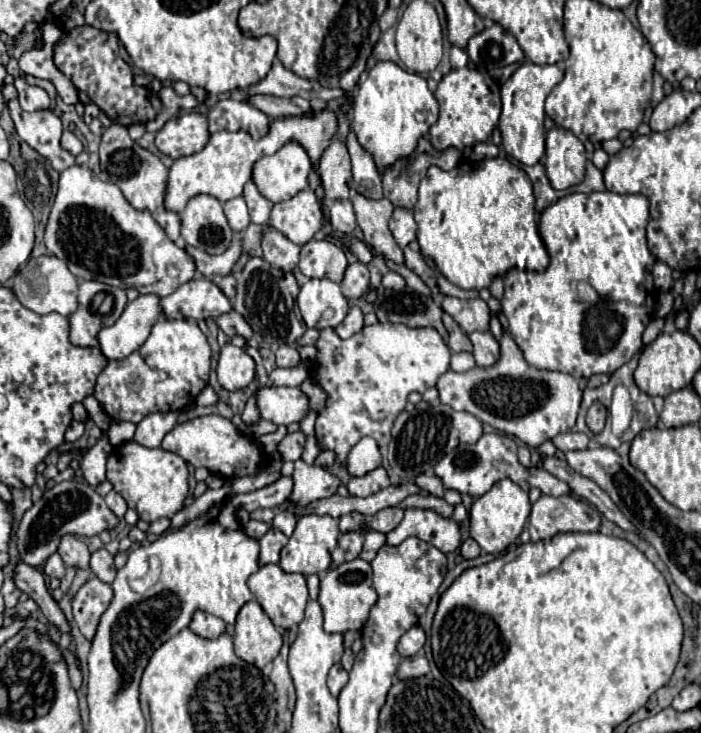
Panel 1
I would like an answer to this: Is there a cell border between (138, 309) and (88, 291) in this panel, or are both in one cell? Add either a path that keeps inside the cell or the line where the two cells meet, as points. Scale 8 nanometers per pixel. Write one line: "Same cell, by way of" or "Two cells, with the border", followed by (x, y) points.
Two cells, with the border (99, 347), (97, 334), (101, 331), (101, 328), (113, 326), (117, 322), (125, 311), (125, 306), (127, 306), (128, 302)

